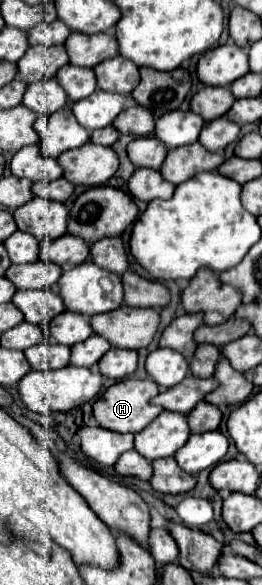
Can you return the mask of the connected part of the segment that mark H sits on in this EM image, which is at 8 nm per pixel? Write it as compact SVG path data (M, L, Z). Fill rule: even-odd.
M153 378L121 380L121 382L109 386L105 390L105 394L93 404L93 416L95 416L95 420L99 422L101 428L107 428L107 430L113 430L113 432L121 432L121 434L125 434L125 432L137 434L153 418L157 418L163 412L161 406L153 406L151 404L151 398L157 396L157 394L159 394L159 384Z

